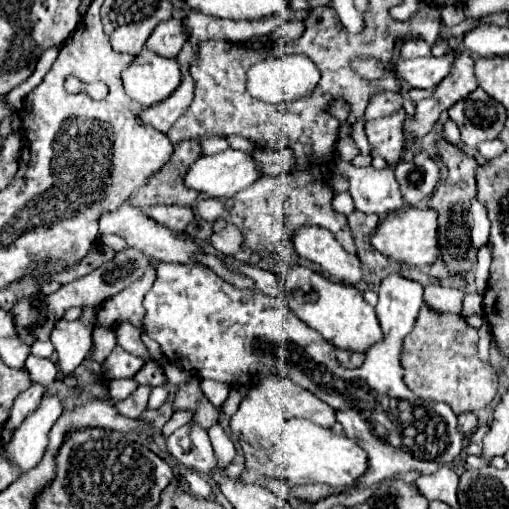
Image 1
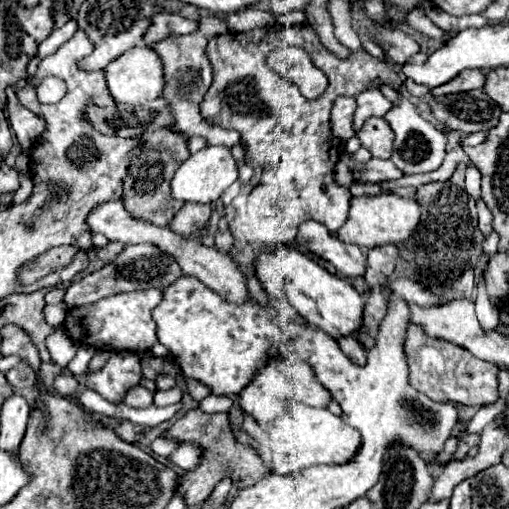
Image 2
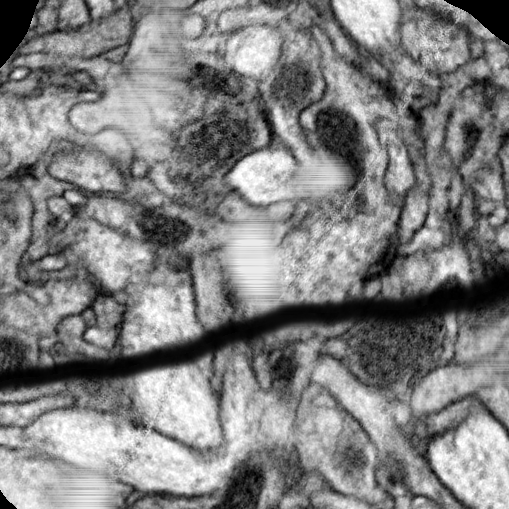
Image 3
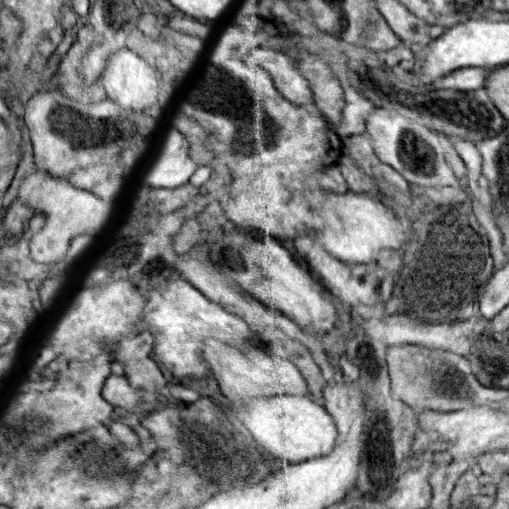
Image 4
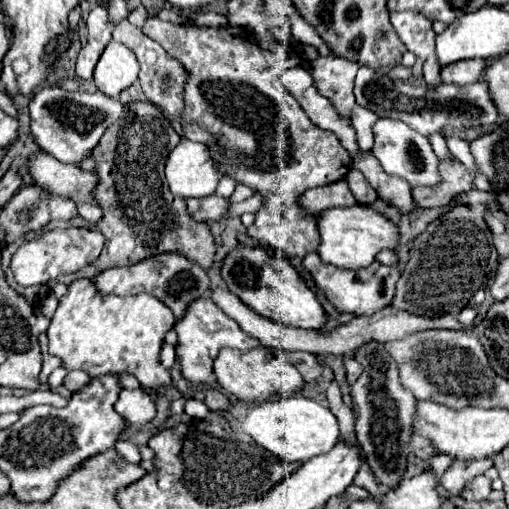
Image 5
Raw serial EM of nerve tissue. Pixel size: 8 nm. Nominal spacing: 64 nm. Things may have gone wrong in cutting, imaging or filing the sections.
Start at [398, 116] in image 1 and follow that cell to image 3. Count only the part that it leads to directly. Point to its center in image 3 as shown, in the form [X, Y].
[414, 273]

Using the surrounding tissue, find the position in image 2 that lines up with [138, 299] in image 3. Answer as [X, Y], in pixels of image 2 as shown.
[179, 338]

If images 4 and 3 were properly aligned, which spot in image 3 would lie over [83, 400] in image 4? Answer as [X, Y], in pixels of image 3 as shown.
[42, 319]

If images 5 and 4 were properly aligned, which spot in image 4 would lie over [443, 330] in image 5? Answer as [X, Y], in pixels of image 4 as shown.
[430, 345]

